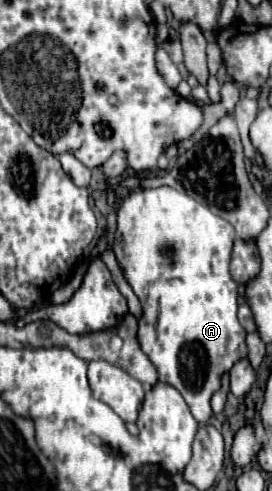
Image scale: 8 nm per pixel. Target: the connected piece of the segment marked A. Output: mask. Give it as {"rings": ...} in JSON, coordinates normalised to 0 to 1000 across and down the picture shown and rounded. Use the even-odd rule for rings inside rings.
{"rings":[[[625,379],[507,387],[478,395],[434,428],[434,464],[412,509],[456,566],[522,619],[507,701],[574,745],[581,770],[632,782],[676,807],[728,859],[765,859],[787,847],[772,811],[809,790],[824,758],[838,758],[868,733],[904,729],[904,676],[868,648],[875,578],[838,550],[860,489],[868,473],[853,456]]]}

